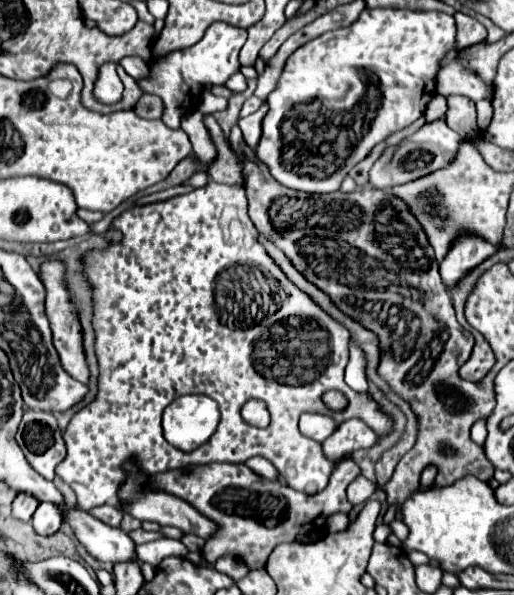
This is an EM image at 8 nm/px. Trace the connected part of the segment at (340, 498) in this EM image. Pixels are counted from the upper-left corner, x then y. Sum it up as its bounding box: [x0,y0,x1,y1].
[146,458,360,570]

